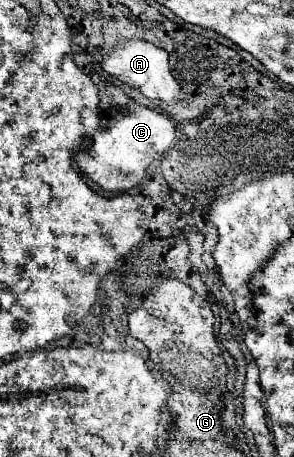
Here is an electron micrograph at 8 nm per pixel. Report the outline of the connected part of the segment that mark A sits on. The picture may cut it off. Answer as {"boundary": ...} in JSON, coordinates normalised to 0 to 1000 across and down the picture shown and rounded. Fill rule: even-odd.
{"boundary":[[[435,88],[422,101],[408,101],[388,118],[367,118],[347,127],[347,144],[367,162],[401,166],[408,175],[422,175],[422,184],[476,197],[497,214],[510,219],[544,219],[544,223],[599,223],[599,219],[633,219],[639,206],[605,188],[605,179],[592,175],[585,158],[578,158],[578,140],[571,140],[571,114],[503,96],[490,88]]]}

